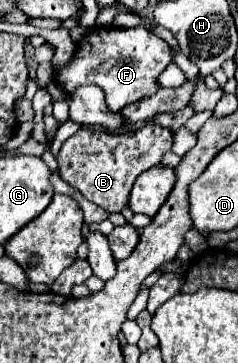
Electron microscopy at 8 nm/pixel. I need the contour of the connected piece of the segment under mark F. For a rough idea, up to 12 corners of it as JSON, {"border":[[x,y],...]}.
{"border":[[93,26],[53,72],[113,112],[153,96],[171,62],[147,28]]}

